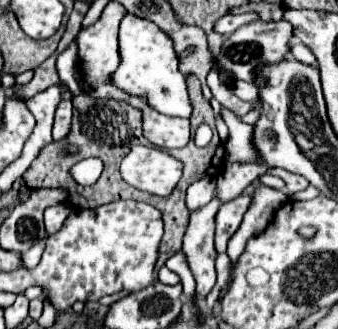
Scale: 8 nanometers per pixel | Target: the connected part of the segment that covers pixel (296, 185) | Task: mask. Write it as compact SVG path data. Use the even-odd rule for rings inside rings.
M273 170L273 174L285 180L287 190L289 190L291 194L301 192L301 190L305 190L305 188L309 186L309 182L307 182L303 176L299 176L299 174L291 174L291 172L287 172L287 170Z

